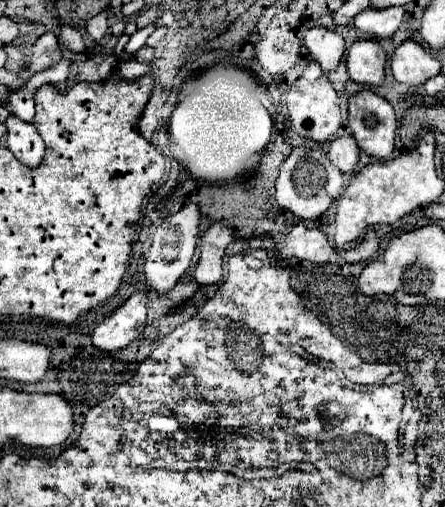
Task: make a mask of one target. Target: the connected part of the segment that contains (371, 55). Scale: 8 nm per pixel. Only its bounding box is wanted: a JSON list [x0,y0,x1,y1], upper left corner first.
[346,39,386,85]

